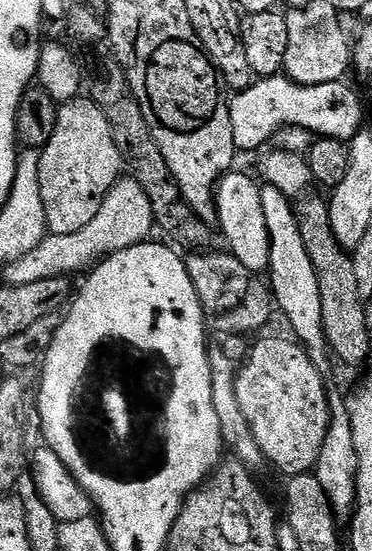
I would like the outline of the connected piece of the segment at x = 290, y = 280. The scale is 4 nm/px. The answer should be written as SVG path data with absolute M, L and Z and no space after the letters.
M269 185L262 187L262 208L264 221L268 221L270 234L269 270L282 271L282 296L277 296L276 303L282 306L290 327L294 330L293 338L301 343L310 353L310 359L316 369L329 372L332 355L326 345L326 334L322 328L322 310L320 309L320 285L316 277L316 269L312 269L312 261L308 257L308 249L304 249L304 241L300 237L298 217L291 200L286 198L280 189Z

